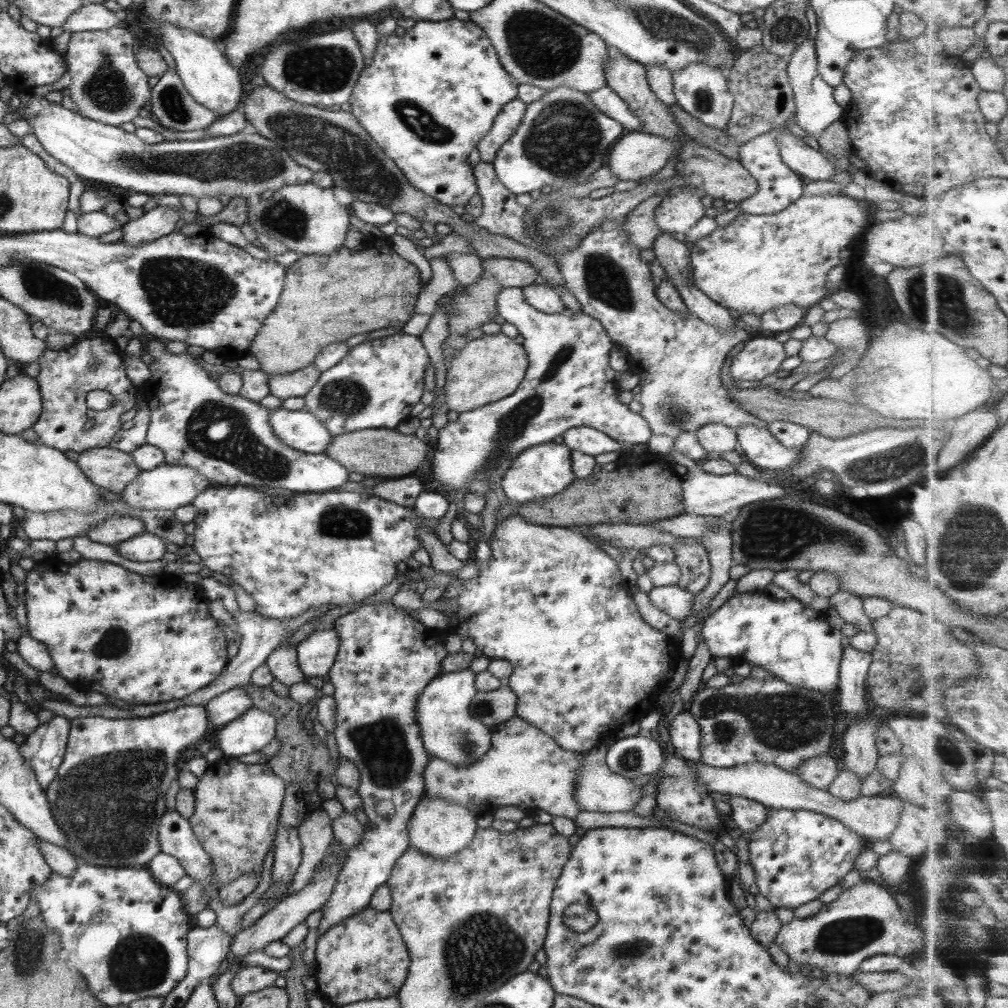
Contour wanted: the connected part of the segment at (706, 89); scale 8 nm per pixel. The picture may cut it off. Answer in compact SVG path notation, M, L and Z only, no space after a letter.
M702 62L686 64L677 72L672 72L672 93L675 95L676 104L703 124L722 129L729 120L733 102L726 78L725 72L721 72L721 69L715 65Z

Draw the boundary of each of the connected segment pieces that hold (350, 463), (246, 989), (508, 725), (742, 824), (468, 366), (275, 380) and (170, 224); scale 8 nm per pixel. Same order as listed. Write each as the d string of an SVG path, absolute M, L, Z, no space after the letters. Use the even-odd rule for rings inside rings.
M365 429L333 436L324 454L341 464L348 473L357 472L365 477L383 476L396 479L413 472L417 464L425 460L427 446L415 435L405 435L396 429Z
M241 966L233 973L229 981L231 992L239 998L247 993L257 992L266 986L273 985L277 973L256 966Z
M517 716L491 729L489 751L471 765L455 767L436 757L428 758L423 771L424 797L460 804L475 819L492 816L498 806L516 806L526 816L543 810L551 816L574 820L580 806L573 798L573 785L584 753L562 750L550 736Z
M729 796L726 801L731 809L731 819L735 826L748 837L753 834L761 824L765 824L767 808L759 802L743 798L741 796Z
M502 333L493 336L483 334L481 338L467 342L461 352L450 360L446 370L444 403L447 410L461 414L465 410L481 408L505 398L505 395L510 395L519 386L527 365L527 356L522 346Z
M312 364L293 372L266 374L269 394L280 401L304 397L320 374L321 372Z
M153 207L139 218L126 222L122 228L122 237L126 245L134 247L146 243L175 230L175 222L180 214L171 207Z

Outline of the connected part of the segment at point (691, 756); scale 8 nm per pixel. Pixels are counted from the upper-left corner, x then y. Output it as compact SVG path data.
M681 711L671 719L665 737L679 757L689 763L700 763L700 728L688 711Z

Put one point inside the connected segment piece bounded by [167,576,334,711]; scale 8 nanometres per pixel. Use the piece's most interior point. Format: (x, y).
(260, 635)

